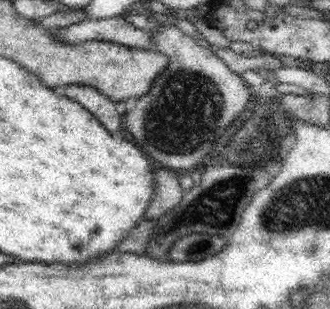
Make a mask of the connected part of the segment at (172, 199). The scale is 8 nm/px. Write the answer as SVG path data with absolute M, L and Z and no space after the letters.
M168 168L158 169L153 174L157 193L144 213L144 221L157 220L169 210L179 206L185 193L181 186L179 174L179 172Z

